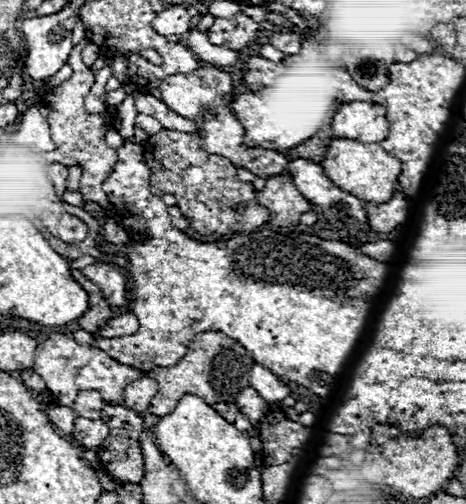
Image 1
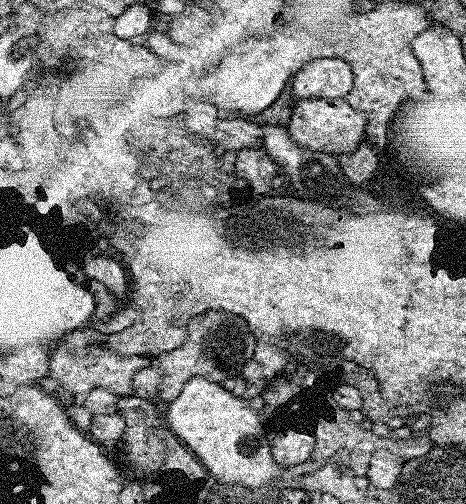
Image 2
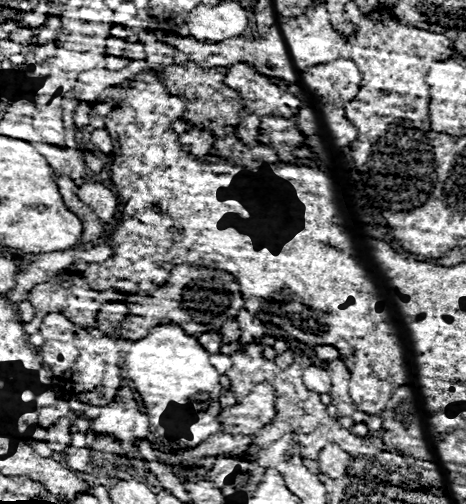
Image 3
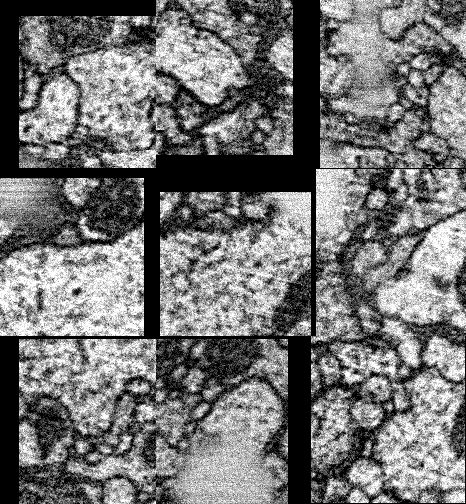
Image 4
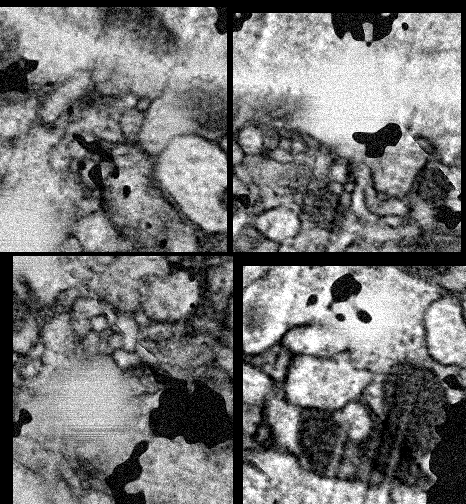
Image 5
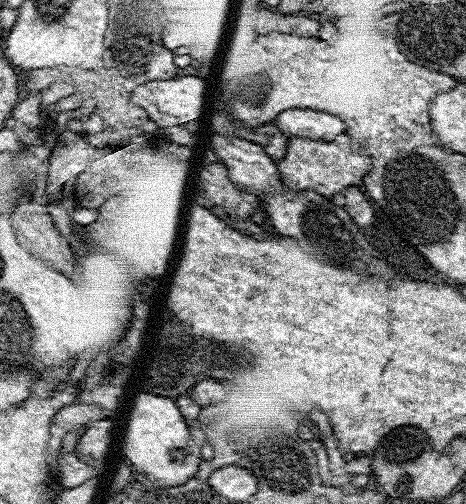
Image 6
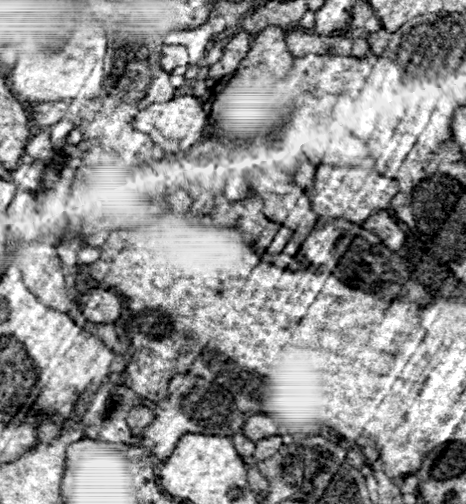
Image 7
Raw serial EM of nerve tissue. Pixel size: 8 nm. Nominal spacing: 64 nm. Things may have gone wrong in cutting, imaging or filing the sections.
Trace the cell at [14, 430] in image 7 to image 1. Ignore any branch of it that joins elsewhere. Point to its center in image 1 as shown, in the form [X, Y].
[13, 352]

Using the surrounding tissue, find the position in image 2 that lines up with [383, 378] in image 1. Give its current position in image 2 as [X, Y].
[438, 340]

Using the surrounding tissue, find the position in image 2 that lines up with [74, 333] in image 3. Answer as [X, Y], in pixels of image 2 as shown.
[115, 405]

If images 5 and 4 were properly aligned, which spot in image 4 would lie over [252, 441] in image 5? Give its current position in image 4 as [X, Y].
[197, 223]

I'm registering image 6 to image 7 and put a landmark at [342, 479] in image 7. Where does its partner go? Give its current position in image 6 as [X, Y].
[291, 452]

